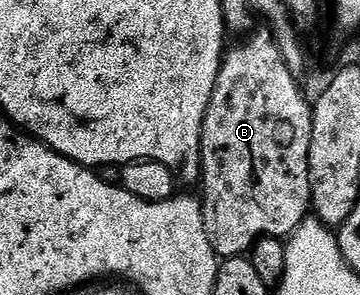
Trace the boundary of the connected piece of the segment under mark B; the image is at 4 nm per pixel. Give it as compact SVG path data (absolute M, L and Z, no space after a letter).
M258 31L222 56L218 84L202 126L202 216L208 241L219 260L245 256L260 239L281 239L294 234L311 210L309 143L312 141L311 104L298 88L295 72L288 69L275 36Z

